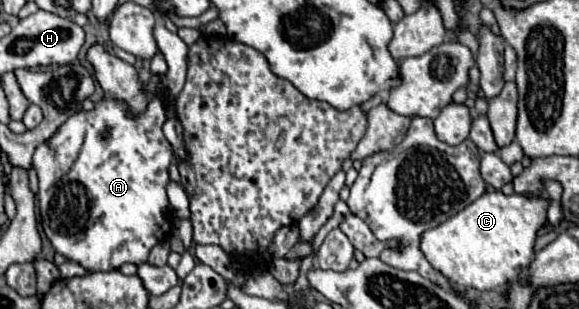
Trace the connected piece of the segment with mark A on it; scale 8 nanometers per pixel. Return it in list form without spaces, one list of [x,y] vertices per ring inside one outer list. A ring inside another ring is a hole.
[[[152,76],[146,84],[149,103],[146,110],[136,118],[130,118],[126,114],[126,106],[110,96],[104,96],[100,102],[96,102],[96,108],[90,112],[74,113],[72,116],[80,116],[80,126],[84,126],[82,150],[74,166],[70,168],[70,174],[66,174],[66,178],[62,178],[58,186],[50,188],[38,200],[42,228],[54,250],[68,260],[78,262],[86,270],[108,272],[118,270],[126,262],[140,266],[148,260],[148,252],[164,236],[172,234],[172,224],[168,218],[170,204],[166,196],[166,184],[170,182],[168,166],[172,162],[172,150],[162,134],[166,110],[162,100],[156,96],[156,82],[158,78]]]

